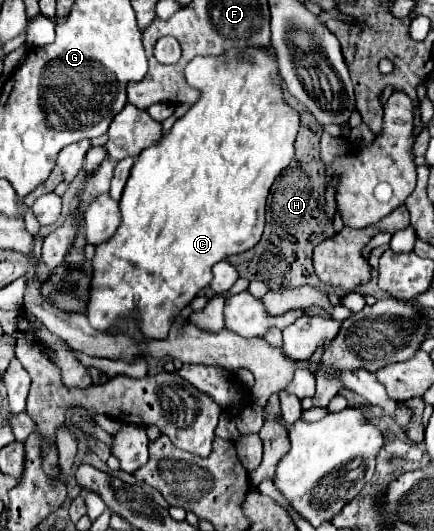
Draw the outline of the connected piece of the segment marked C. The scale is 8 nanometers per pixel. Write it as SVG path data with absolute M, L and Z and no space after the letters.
M269 50L269 56L265 56L265 52L253 52L253 64L245 64L245 60L237 60L237 64L233 64L233 68L221 68L221 60L201 60L201 56L197 56L197 60L191 60L187 64L185 76L187 76L189 84L193 84L193 88L201 88L201 100L197 100L191 106L191 110L175 122L171 132L159 144L143 150L137 156L137 162L131 170L131 176L125 184L125 190L123 190L123 196L119 202L123 224L117 228L117 232L107 242L101 242L95 248L95 256L91 260L91 264L93 264L91 292L89 292L89 302L87 302L85 314L89 318L89 324L99 332L109 332L111 328L117 326L117 320L133 318L137 328L141 328L143 336L165 338L173 320L179 316L179 312L191 304L191 300L199 294L201 288L209 286L213 264L217 264L221 258L227 258L231 254L241 254L241 252L253 248L261 240L263 226L265 226L265 204L267 204L269 188L275 182L275 178L281 174L281 170L287 168L289 162L293 160L293 152L295 152L293 142L299 132L299 116L281 98L281 78L277 72L275 54L271 50Z

